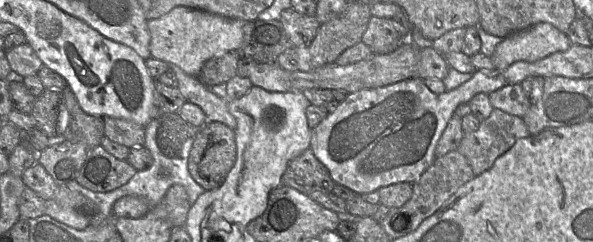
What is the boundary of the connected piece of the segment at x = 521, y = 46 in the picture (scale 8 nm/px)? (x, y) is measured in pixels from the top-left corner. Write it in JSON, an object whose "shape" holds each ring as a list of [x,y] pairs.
{"shape":[[[543,22],[505,37],[496,46],[491,58],[495,69],[503,70],[517,61],[535,62],[555,52],[566,51],[571,45],[566,33],[561,32],[550,23]]]}

